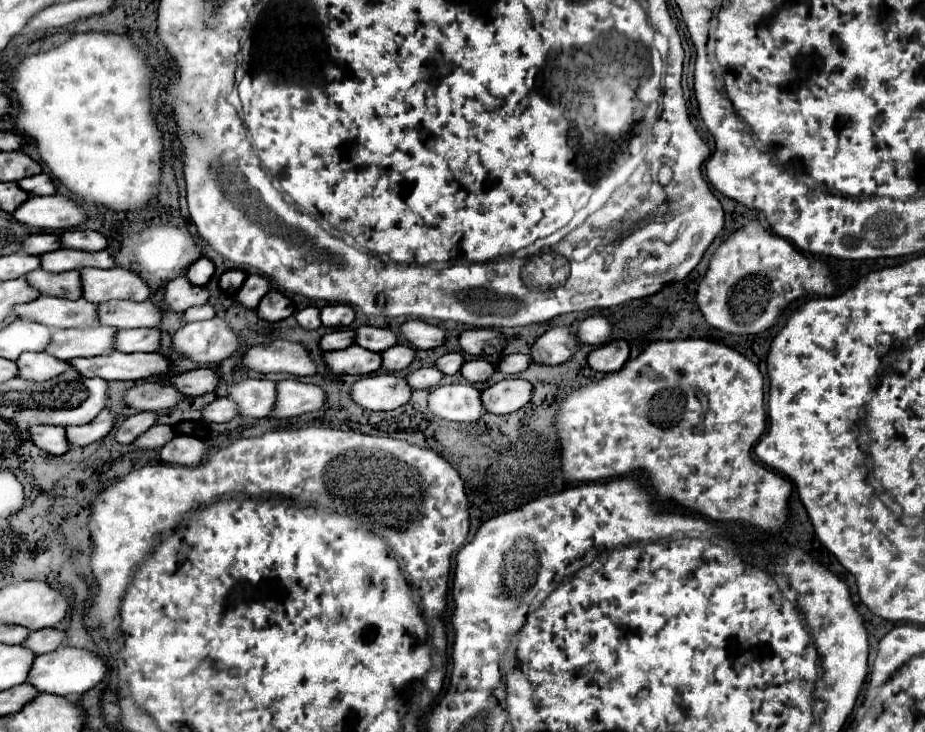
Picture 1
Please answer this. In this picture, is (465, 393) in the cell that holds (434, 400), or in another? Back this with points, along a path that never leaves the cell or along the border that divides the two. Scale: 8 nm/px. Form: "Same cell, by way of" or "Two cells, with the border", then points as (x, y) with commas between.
Same cell, by way of (441, 401)

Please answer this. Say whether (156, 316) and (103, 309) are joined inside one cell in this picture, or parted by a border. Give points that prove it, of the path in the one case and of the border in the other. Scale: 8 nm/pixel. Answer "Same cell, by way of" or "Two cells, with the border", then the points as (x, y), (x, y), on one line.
Same cell, by way of (103, 316)

